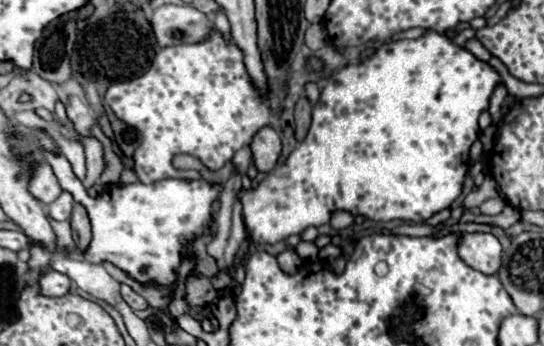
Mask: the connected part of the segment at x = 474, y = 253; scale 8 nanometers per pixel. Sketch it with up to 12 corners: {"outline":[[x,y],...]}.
{"outline":[[462,233],[458,257],[494,275],[502,245],[492,233]]}

